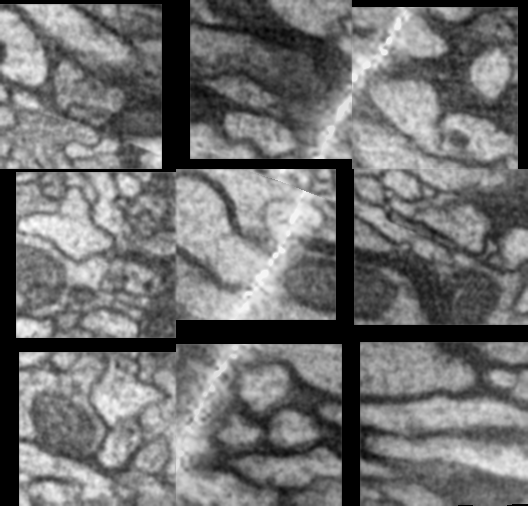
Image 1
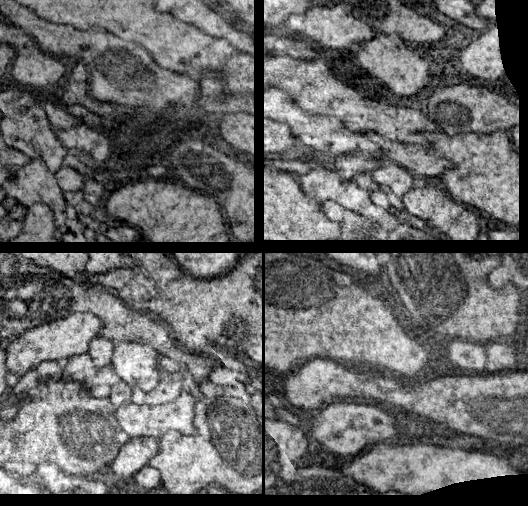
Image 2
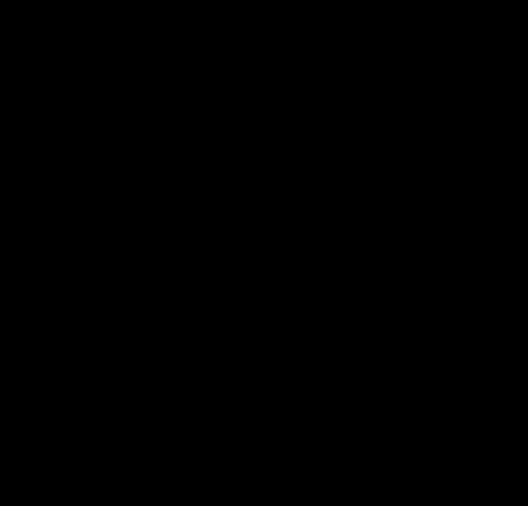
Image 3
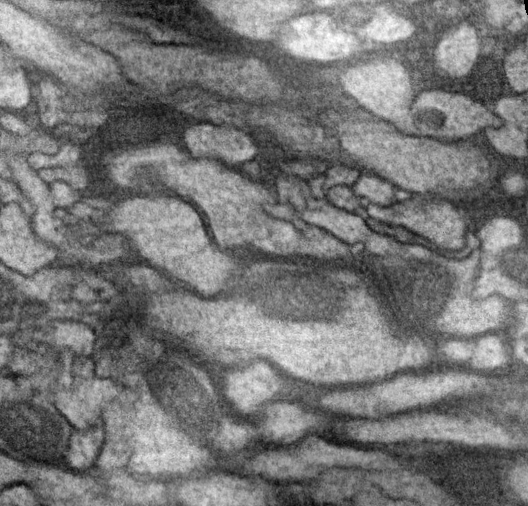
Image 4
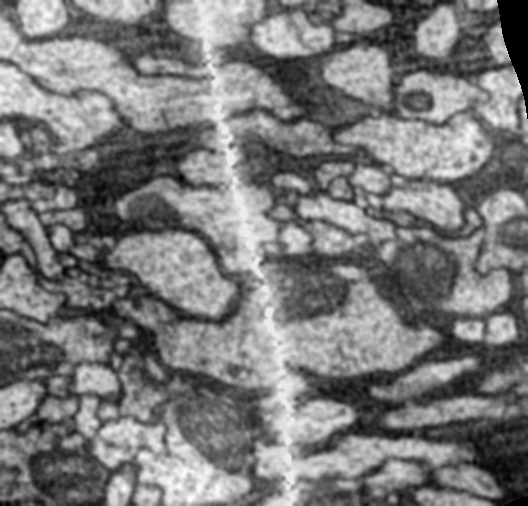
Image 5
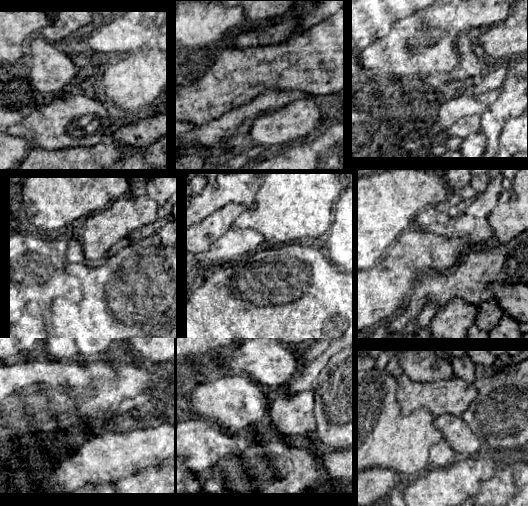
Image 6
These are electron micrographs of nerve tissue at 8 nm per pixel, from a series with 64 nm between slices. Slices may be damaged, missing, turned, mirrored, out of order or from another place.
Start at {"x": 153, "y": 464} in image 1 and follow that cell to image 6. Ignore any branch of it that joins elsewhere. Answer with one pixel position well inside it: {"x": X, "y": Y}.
{"x": 440, "y": 456}

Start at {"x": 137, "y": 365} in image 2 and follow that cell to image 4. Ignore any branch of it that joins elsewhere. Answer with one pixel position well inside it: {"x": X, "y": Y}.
{"x": 75, "y": 334}

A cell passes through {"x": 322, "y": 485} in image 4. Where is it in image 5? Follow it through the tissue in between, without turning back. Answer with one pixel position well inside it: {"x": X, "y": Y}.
{"x": 396, "y": 475}

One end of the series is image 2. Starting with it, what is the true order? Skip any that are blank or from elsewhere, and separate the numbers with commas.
2, 6, 5, 4, 1

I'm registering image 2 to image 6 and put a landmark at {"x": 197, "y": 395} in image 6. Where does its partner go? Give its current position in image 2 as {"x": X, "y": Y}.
{"x": 375, "y": 414}

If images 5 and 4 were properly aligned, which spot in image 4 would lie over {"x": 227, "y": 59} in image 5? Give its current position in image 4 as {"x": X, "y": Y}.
{"x": 248, "y": 54}

